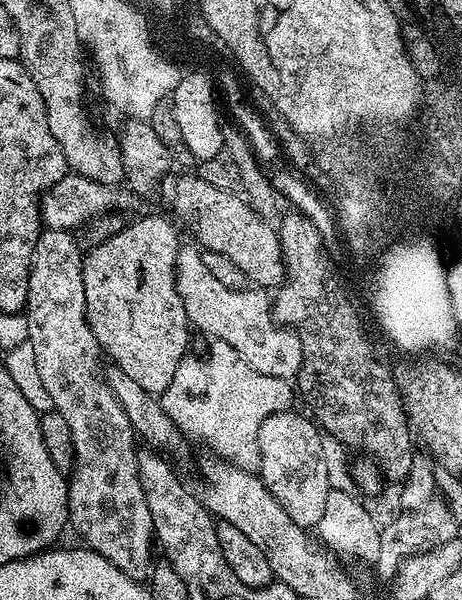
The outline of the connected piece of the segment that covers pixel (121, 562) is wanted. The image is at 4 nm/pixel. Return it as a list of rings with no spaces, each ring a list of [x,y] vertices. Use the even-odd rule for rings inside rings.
[[[43,230],[38,236],[38,244],[34,246],[34,256],[30,262],[30,276],[28,277],[28,301],[24,318],[26,318],[25,338],[32,343],[33,352],[36,353],[37,371],[40,372],[41,383],[44,384],[45,390],[52,397],[52,405],[54,410],[68,421],[69,432],[72,435],[72,449],[74,450],[74,468],[68,475],[68,509],[70,510],[69,526],[74,526],[74,531],[79,535],[81,542],[85,544],[89,550],[95,551],[100,557],[104,557],[108,561],[112,561],[112,565],[116,565],[116,569],[120,569],[120,573],[124,573],[129,579],[137,579],[139,581],[149,580],[150,572],[156,562],[154,556],[154,547],[156,551],[156,540],[154,538],[154,526],[152,525],[152,513],[148,513],[148,501],[144,497],[144,489],[140,485],[140,477],[138,476],[138,451],[136,444],[136,434],[132,425],[125,416],[125,411],[121,407],[120,401],[113,395],[113,390],[106,384],[104,378],[103,353],[99,347],[96,337],[92,333],[92,329],[86,320],[86,302],[84,301],[84,277],[82,276],[82,261],[84,252],[78,246],[75,236],[69,231]]]

